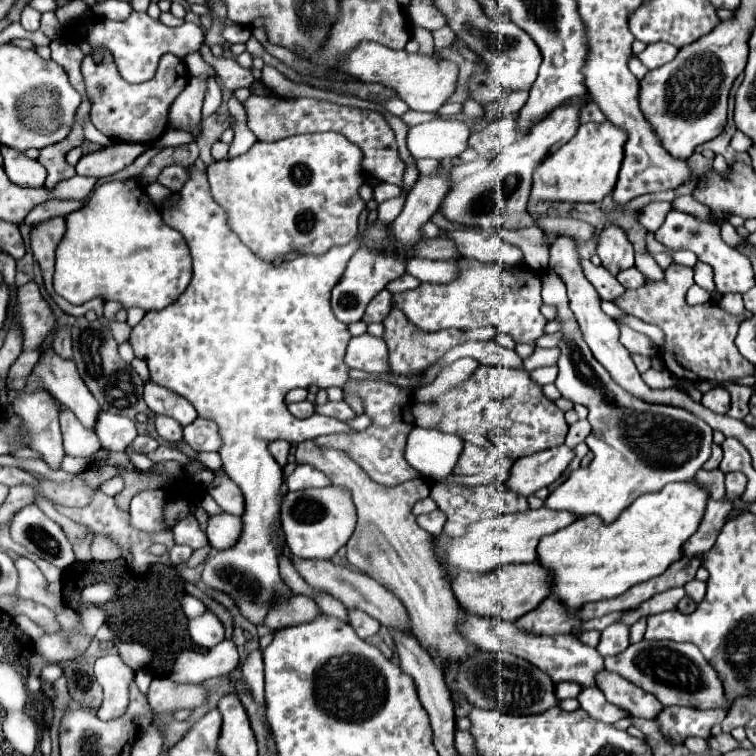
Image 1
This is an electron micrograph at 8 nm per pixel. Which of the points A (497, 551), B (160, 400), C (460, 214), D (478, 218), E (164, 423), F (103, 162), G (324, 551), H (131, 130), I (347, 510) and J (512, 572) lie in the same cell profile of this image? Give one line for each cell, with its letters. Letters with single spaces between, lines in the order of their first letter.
A
B
C D
E
F
G I
H
J

